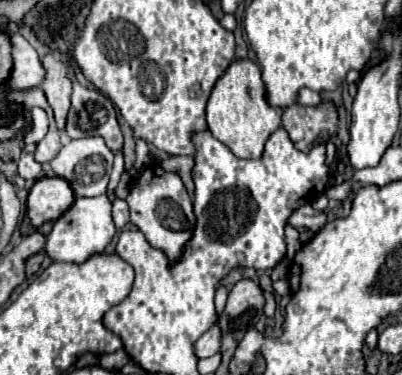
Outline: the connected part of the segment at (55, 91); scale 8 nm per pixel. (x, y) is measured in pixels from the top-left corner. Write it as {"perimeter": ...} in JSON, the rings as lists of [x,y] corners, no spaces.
{"perimeter":[[[46,55],[42,61],[46,69],[46,79],[40,85],[46,93],[46,99],[54,111],[56,125],[60,131],[64,131],[66,115],[70,109],[70,95],[72,95],[72,81],[66,77],[66,65],[56,59],[56,55]]]}

